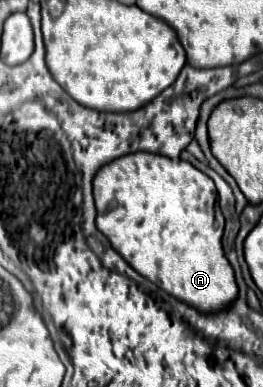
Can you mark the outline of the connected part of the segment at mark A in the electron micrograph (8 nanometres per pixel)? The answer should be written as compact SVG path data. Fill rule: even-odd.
M152 152L126 154L98 170L94 178L94 202L98 210L96 228L138 274L204 314L222 312L236 302L238 284L222 250L222 226L216 224L216 188L214 182L190 162Z

